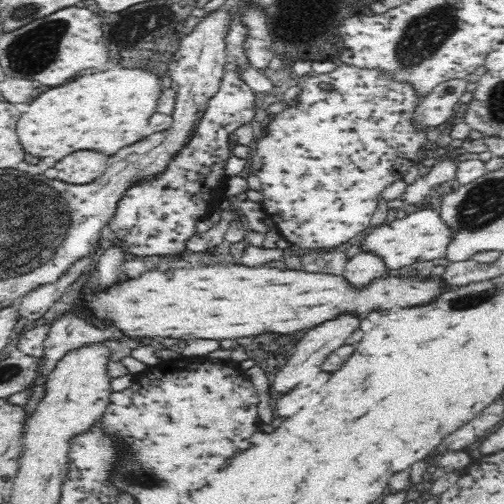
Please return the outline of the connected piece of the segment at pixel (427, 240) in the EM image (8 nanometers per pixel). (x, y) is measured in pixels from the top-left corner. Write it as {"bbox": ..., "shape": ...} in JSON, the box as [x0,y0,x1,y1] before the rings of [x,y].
{"bbox":[361,210,452,270],"shape":[[[418,210],[406,218],[395,219],[387,225],[370,229],[370,234],[361,241],[361,252],[376,253],[392,270],[410,266],[418,260],[434,260],[446,254],[446,248],[452,240],[452,230],[442,222],[436,210]]]}

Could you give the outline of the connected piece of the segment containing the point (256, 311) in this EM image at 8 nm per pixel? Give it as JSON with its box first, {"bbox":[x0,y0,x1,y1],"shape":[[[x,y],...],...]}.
{"bbox":[88,266,446,340],"shape":[[[206,266],[206,268],[178,268],[166,272],[146,272],[140,278],[120,282],[112,286],[108,292],[96,294],[88,308],[92,316],[98,320],[106,318],[110,324],[120,328],[128,336],[140,338],[178,338],[178,340],[234,340],[244,336],[258,336],[264,332],[278,332],[278,334],[294,334],[304,328],[314,328],[324,324],[326,320],[338,318],[340,314],[356,314],[358,318],[366,318],[368,312],[382,312],[382,310],[400,310],[430,304],[446,290],[446,284],[434,278],[406,278],[406,276],[388,276],[370,282],[364,288],[354,288],[344,276],[334,274],[314,274],[314,272],[300,272],[300,270],[278,270],[278,268],[250,268],[250,266]]]}

